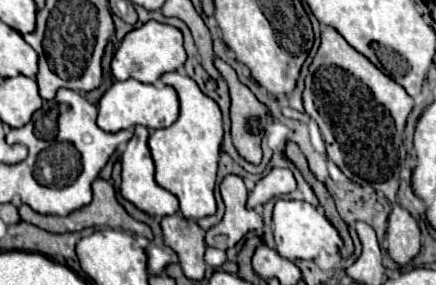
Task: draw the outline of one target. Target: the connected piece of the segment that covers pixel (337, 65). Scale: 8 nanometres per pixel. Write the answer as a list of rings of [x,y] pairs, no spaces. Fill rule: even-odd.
[[[334,28],[322,30],[322,44],[318,54],[314,56],[314,62],[310,66],[308,76],[312,78],[312,94],[314,94],[314,106],[320,116],[322,132],[328,140],[328,158],[334,160],[334,164],[350,178],[370,178],[374,188],[380,190],[386,200],[392,206],[386,240],[388,240],[388,254],[398,264],[408,264],[418,252],[420,252],[420,228],[416,220],[410,216],[410,212],[402,206],[398,206],[396,194],[398,194],[398,180],[400,180],[400,166],[406,156],[404,144],[402,144],[402,132],[406,126],[406,118],[414,106],[414,100],[408,96],[408,92],[394,82],[390,76],[380,72],[366,56],[358,54]]]

